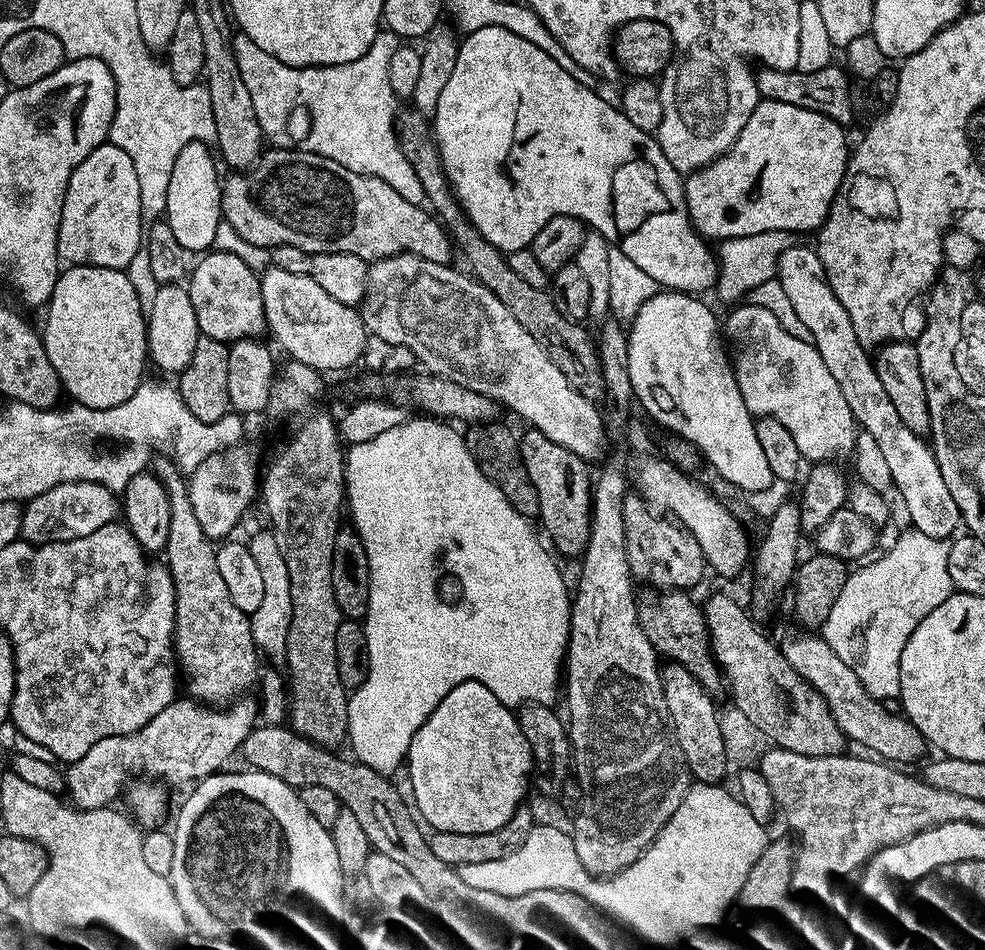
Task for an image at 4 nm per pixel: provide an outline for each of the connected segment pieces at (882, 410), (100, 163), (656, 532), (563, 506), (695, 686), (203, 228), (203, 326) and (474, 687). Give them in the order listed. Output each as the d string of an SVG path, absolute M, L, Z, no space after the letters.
M815 247L787 248L780 256L775 279L779 280L786 298L790 298L790 306L794 306L803 325L810 330L812 345L818 354L822 354L826 370L834 374L834 382L838 382L842 389L846 406L850 406L857 425L866 434L871 434L882 449L882 455L890 466L892 488L902 494L906 510L910 510L911 527L922 534L930 534L930 538L948 540L957 531L955 528L959 529L962 524L958 502L954 502L950 489L946 487L946 478L942 478L942 470L938 470L936 456L925 437L917 435L898 418L885 387L879 381L869 349L858 342L850 314L846 314L842 302L838 302L834 290L828 285L826 270Z
M105 142L96 147L70 174L66 194L62 202L62 222L58 226L58 250L65 265L89 264L95 268L127 269L134 254L142 251L142 217L138 198L138 174L134 174L134 162L126 150Z
M639 494L625 496L622 522L626 526L626 558L637 581L645 580L645 585L656 590L692 590L703 578L706 561L702 546L675 519L649 508Z
M528 430L525 436L519 437L519 441L526 474L530 474L530 482L534 482L534 490L538 490L540 503L538 520L539 523L544 523L550 544L552 539L551 547L561 557L562 555L579 557L588 545L592 521L594 480L590 472L588 476L589 465L578 454L566 450L566 446L558 446L558 442L550 442L550 438L546 438L546 434L541 432Z
M673 662L661 667L660 681L672 732L676 735L678 746L682 746L682 758L686 758L691 779L701 784L720 784L730 768L730 761L725 743L722 742L719 730L720 712L712 701L715 700L713 693L704 689L686 666Z
M197 142L182 146L178 161L178 188L169 191L166 221L178 238L178 245L188 254L204 254L212 248L214 234L222 222L220 198L222 195L222 176L216 173L217 157L207 143Z
M215 250L201 255L200 260L191 269L186 280L190 302L194 305L194 314L202 336L215 340L235 342L251 340L264 332L266 325L263 312L262 286L257 269L246 266L242 258Z
M467 680L458 686L454 686L454 690L450 690L450 694L446 694L446 698L442 698L442 702L438 702L434 714L430 714L430 718L426 718L426 722L422 722L422 726L416 731L408 747L407 768L408 780L412 783L411 803L414 805L419 819L429 829L438 832L453 832L454 834L486 834L490 830L498 830L498 826L506 826L506 822L510 822L510 818L525 803L524 795L527 794L528 788L530 792L530 777L534 772L534 761L532 759L532 747L530 742L526 742L526 734L522 734L517 713L509 705L503 704L490 689L482 686L482 682Z

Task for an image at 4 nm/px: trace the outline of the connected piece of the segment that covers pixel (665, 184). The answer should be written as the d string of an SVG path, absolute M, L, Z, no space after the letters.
M488 26L486 29L465 35L459 41L457 64L454 66L453 74L447 79L442 94L439 95L434 115L434 131L451 191L460 201L460 206L467 214L469 222L480 231L482 238L486 238L486 242L490 242L501 252L509 254L529 247L534 234L538 234L538 230L542 230L542 226L546 226L550 218L573 216L584 221L591 231L604 236L610 245L618 246L621 252L626 254L626 257L643 273L649 275L661 289L689 294L704 294L707 288L709 291L716 283L718 256L713 249L712 252L708 249L709 241L692 227L692 221L688 219L681 173L676 172L672 161L666 158L666 154L662 154L660 142L653 133L643 132L634 126L634 123L626 118L626 114L621 112L613 101L612 105L610 101L603 100L594 89L587 88L579 82L577 77L570 75L554 58L550 58L546 51L538 49L533 43L526 42L525 38L520 38L502 29L501 26Z

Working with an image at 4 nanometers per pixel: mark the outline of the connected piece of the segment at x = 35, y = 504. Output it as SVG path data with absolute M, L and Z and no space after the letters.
M66 482L38 494L22 508L19 539L28 544L53 544L56 540L77 540L102 530L118 516L118 496L98 482Z

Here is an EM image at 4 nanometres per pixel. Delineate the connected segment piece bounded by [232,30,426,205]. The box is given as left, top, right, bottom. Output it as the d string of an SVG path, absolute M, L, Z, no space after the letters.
M382 30L370 50L354 62L325 68L295 68L266 54L249 36L237 35L232 42L238 69L254 102L254 114L269 145L303 149L330 158L346 166L346 170L382 178L406 202L423 205L426 197L422 182L418 182L414 166L406 162L396 137L398 97L390 90L388 67L397 47L395 33Z

